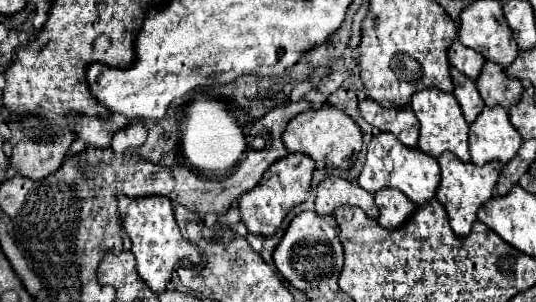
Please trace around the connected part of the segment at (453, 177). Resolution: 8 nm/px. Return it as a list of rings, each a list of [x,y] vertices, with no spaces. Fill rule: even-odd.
[[[451,152],[441,154],[437,160],[439,160],[439,166],[441,166],[441,184],[439,184],[435,198],[447,210],[453,232],[459,234],[459,238],[465,238],[471,232],[473,222],[477,220],[477,210],[487,200],[493,198],[495,184],[497,184],[497,178],[499,178],[503,164],[499,164],[499,162],[489,162],[487,166],[475,166],[471,162],[465,164],[459,158],[455,158],[455,154],[451,154]]]

